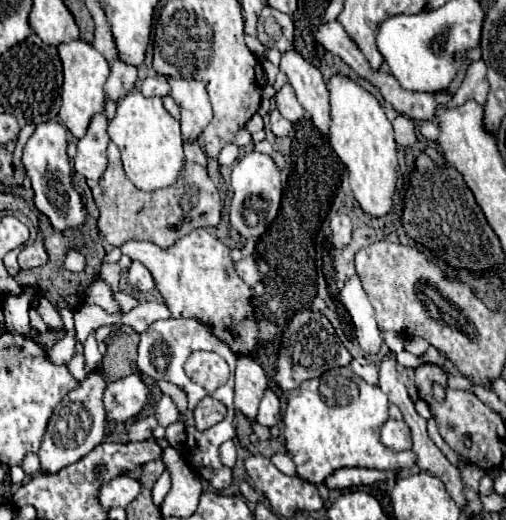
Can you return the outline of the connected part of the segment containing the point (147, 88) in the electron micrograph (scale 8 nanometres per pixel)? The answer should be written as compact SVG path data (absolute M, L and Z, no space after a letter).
M156 76L156 78L146 78L144 82L142 82L142 88L140 88L140 92L144 94L144 96L158 96L158 98L162 98L162 96L168 96L170 94L170 84L166 82L166 80L162 80L160 76Z

